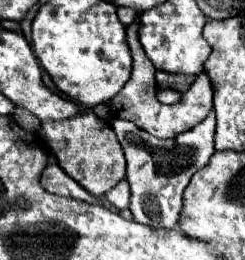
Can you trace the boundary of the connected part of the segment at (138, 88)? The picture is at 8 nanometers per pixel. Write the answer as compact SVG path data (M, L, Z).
M139 18L127 26L127 42L133 54L133 72L129 82L123 86L123 90L111 100L111 110L115 112L115 116L125 118L125 120L133 120L139 128L147 130L149 134L157 136L157 138L175 138L177 134L191 130L193 126L197 126L199 122L203 122L207 118L207 114L213 108L213 88L211 82L207 78L205 72L199 74L199 78L195 80L195 84L183 94L183 98L177 104L165 106L157 100L157 82L155 82L155 68L153 62L145 56L145 50L141 48L141 42L137 40L137 32L139 32Z

